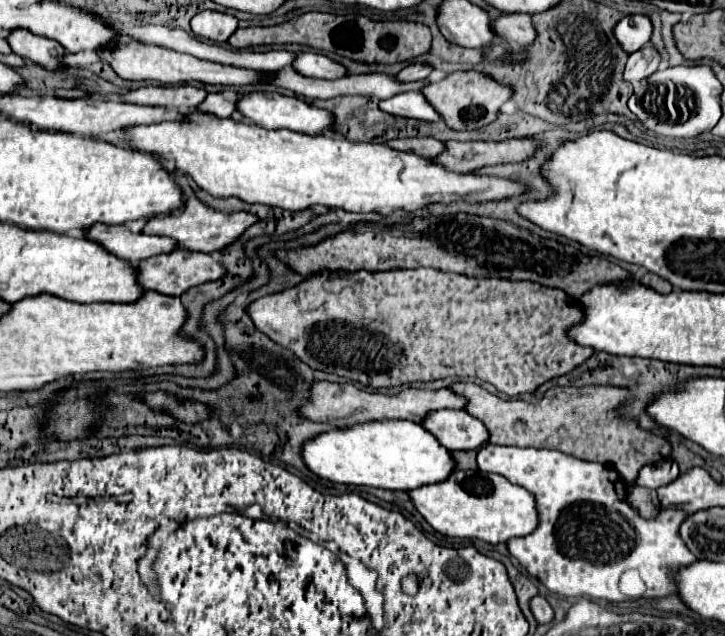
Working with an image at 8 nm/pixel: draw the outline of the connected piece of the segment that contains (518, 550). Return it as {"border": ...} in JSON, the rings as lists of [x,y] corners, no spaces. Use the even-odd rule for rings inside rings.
{"border":[[[487,445],[477,453],[479,469],[485,473],[499,473],[511,483],[525,487],[533,493],[539,509],[539,529],[527,537],[513,537],[507,543],[509,553],[537,577],[549,591],[555,591],[565,597],[593,597],[607,601],[627,601],[629,597],[619,591],[619,579],[625,571],[637,569],[643,583],[647,585],[643,597],[663,597],[673,595],[675,585],[669,579],[669,573],[693,563],[697,557],[685,547],[679,537],[679,525],[687,517],[683,511],[661,509],[659,517],[647,521],[641,519],[625,499],[625,481],[613,469],[607,469],[601,463],[583,461],[573,455],[551,451],[551,449],[521,449],[505,445]]]}

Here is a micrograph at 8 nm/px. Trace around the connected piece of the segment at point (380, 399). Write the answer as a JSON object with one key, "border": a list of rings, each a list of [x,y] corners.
{"border":[[[313,381],[311,383],[311,395],[303,409],[299,409],[301,417],[307,417],[309,421],[327,423],[333,427],[349,427],[361,421],[371,419],[409,419],[415,423],[421,423],[421,419],[433,411],[433,409],[463,409],[465,399],[457,397],[451,389],[413,389],[407,387],[397,395],[385,395],[385,393],[369,393],[363,389],[357,389],[351,383],[331,383],[331,381]]]}

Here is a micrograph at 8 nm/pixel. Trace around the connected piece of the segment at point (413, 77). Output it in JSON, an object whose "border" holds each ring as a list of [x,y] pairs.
{"border":[[[411,63],[399,71],[397,79],[399,81],[419,81],[419,79],[425,79],[431,71],[433,71],[433,67],[427,63]]]}

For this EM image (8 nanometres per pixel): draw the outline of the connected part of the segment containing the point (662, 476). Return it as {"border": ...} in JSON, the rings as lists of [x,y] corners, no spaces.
{"border":[[[665,459],[665,461],[659,461],[659,463],[643,467],[637,483],[643,485],[643,487],[659,489],[661,485],[667,485],[667,483],[671,483],[677,477],[679,477],[679,465],[677,465],[677,461]]]}

